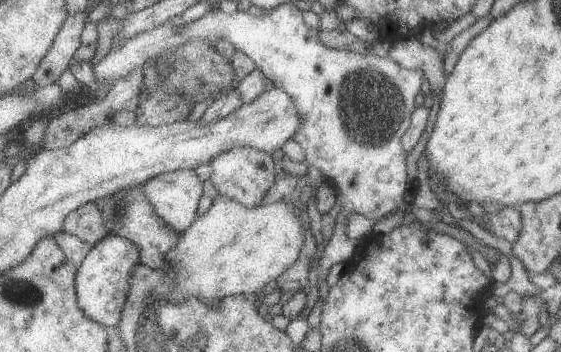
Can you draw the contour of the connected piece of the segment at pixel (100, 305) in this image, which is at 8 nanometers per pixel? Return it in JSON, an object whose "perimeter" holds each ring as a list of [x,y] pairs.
{"perimeter":[[[111,234],[96,244],[87,254],[83,264],[78,267],[76,287],[79,304],[89,318],[94,318],[95,322],[108,327],[112,332],[120,325],[122,312],[131,290],[131,274],[140,259],[139,248],[131,240]]]}

